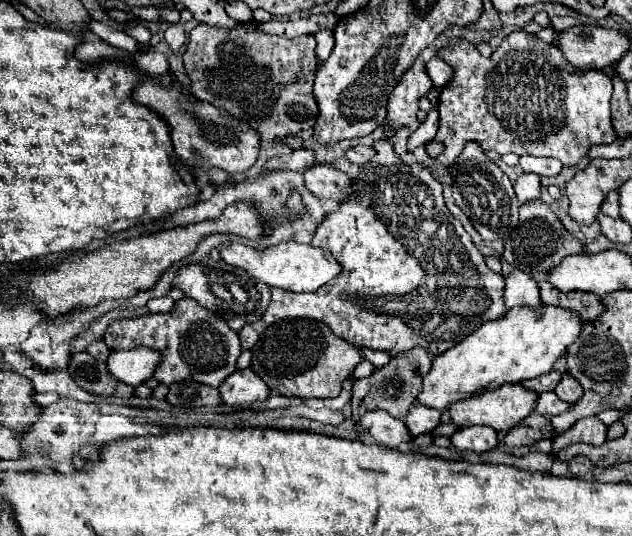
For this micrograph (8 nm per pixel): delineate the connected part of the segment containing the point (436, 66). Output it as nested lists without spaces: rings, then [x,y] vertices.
[[[440,58],[428,60],[424,64],[424,70],[428,72],[428,78],[432,80],[432,84],[438,88],[442,88],[444,84],[448,84],[452,80],[452,68],[446,62],[442,62]]]

